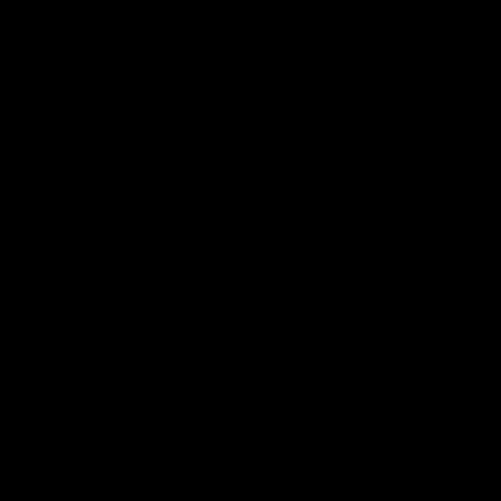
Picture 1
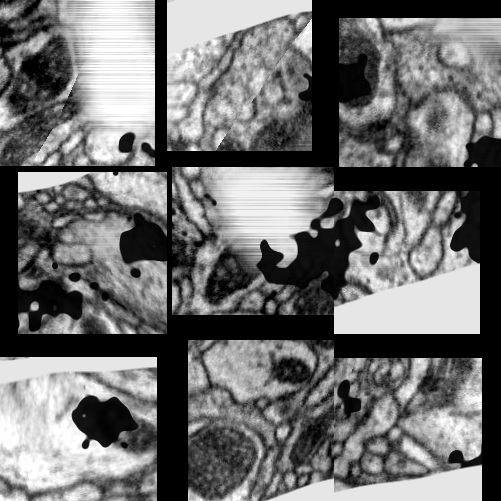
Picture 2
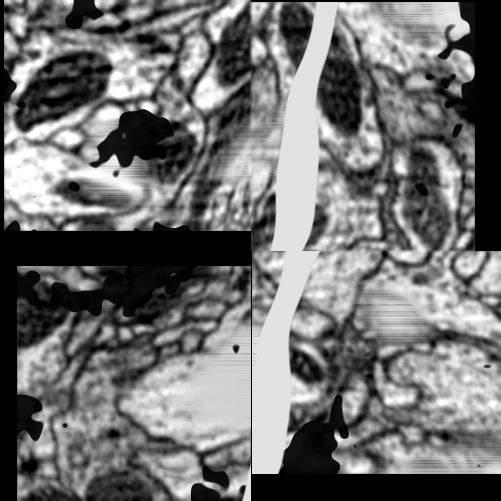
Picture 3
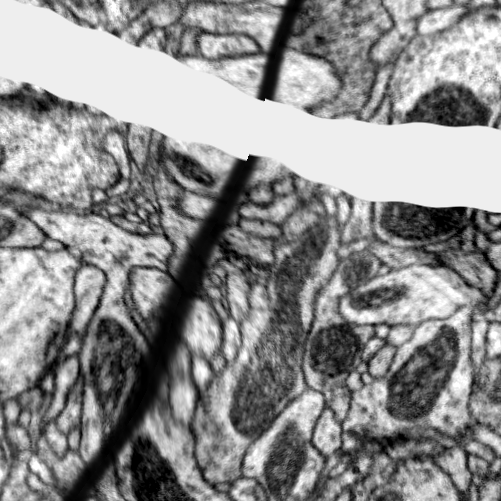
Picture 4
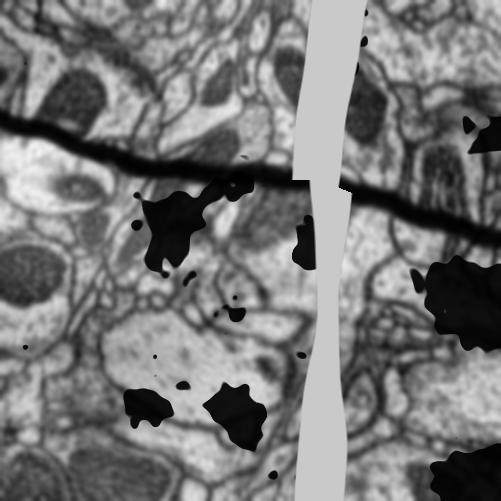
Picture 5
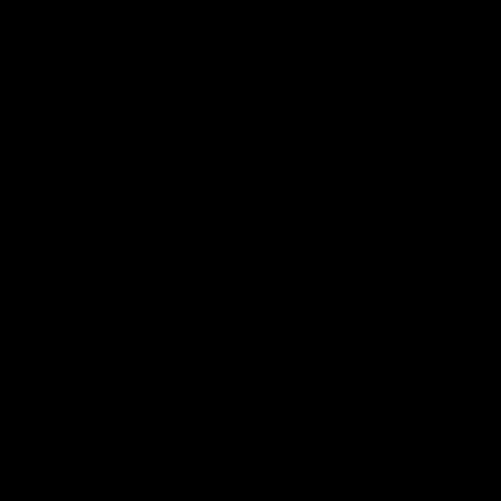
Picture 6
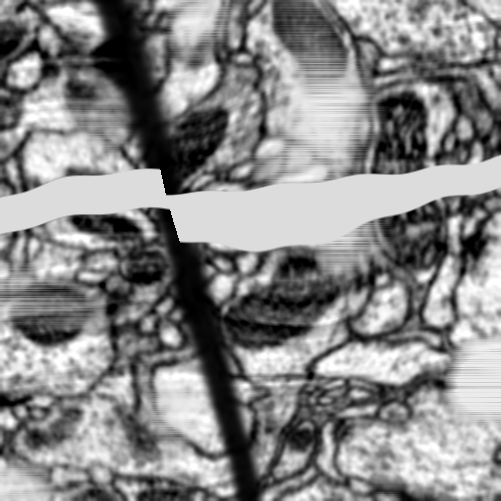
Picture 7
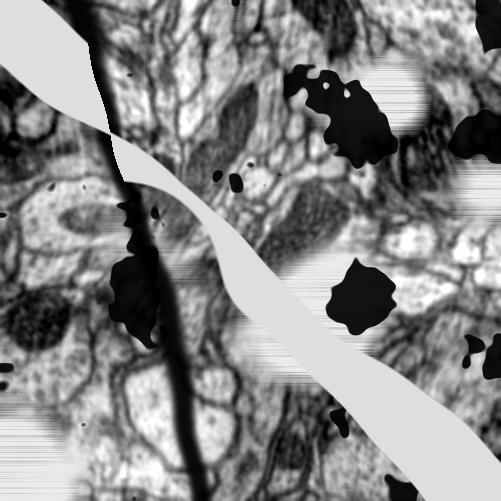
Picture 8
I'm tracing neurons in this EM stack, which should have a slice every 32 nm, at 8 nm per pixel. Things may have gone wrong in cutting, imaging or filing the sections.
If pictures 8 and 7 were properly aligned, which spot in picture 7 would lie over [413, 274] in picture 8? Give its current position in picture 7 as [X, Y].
[392, 346]

